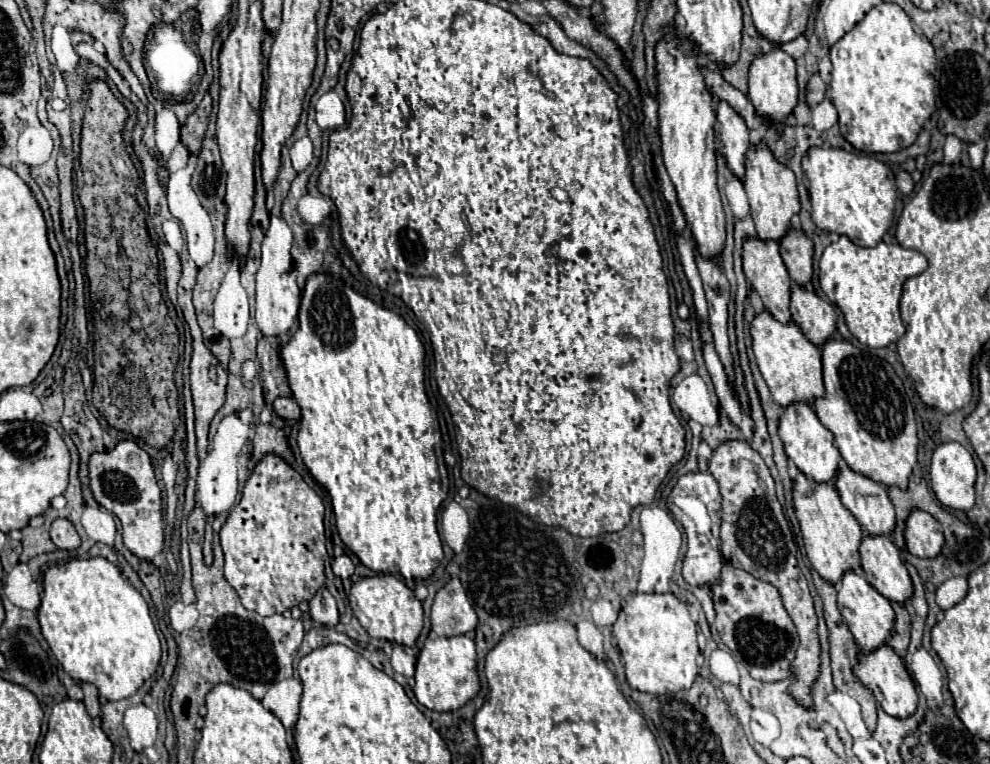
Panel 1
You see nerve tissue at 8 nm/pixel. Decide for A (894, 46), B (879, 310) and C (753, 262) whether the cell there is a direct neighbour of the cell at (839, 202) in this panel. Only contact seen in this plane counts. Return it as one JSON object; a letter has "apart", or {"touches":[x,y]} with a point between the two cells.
{"A":{"touches":[865,152]},"B":{"touches":[859,244]},"C":"apart"}

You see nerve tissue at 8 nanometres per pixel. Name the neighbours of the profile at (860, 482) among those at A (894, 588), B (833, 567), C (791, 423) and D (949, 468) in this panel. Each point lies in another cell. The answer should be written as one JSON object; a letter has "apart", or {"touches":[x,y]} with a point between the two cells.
{"A":{"touches":[876,536]},"B":{"touches":[847,508]},"C":{"touches":[837,471]},"D":"apart"}

